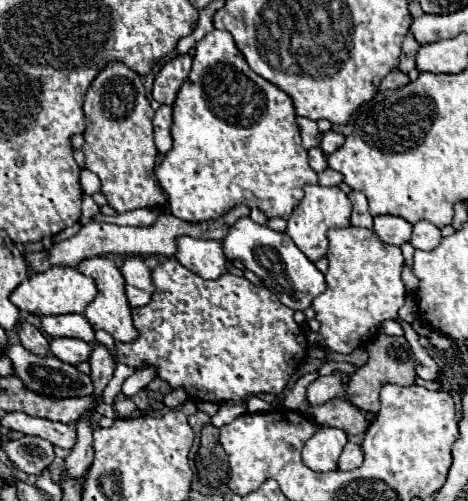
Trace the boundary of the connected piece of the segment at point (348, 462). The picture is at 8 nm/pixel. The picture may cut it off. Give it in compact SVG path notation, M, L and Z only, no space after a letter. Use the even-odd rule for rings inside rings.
M347 442L343 448L343 454L339 456L339 468L341 470L353 470L363 464L363 450L359 444Z

